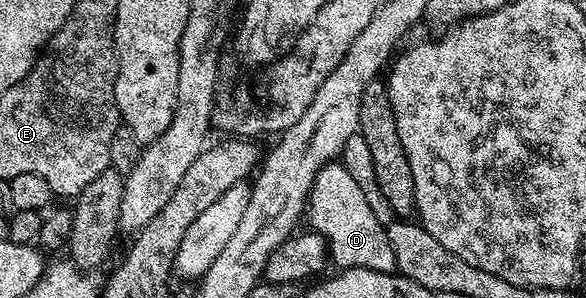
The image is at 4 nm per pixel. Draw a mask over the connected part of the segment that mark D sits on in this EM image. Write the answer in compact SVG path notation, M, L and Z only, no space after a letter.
M327 163L318 173L312 192L308 195L306 223L328 244L328 254L331 262L337 263L337 268L365 267L389 273L397 270L394 249L387 239L385 224L374 217L374 209L370 209L366 193L362 193L362 188L354 182L354 177L346 173L343 163Z

